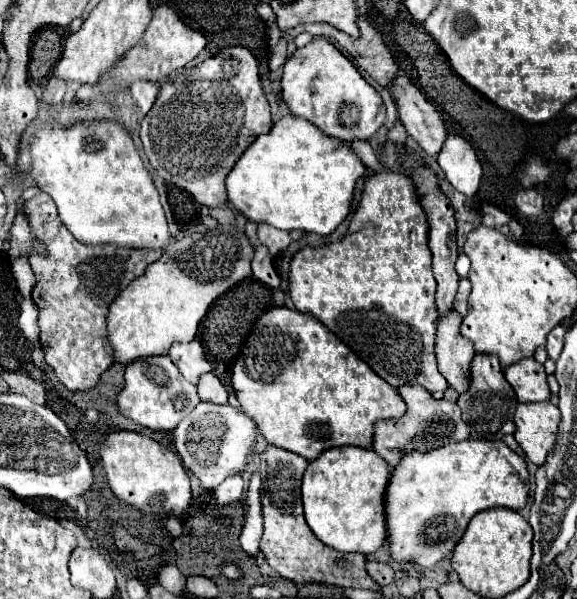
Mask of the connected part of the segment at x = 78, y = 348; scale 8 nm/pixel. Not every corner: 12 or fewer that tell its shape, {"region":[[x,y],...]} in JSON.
{"region":[[24,203],[40,345],[70,391],[114,363],[108,307],[154,251],[78,243]]}

